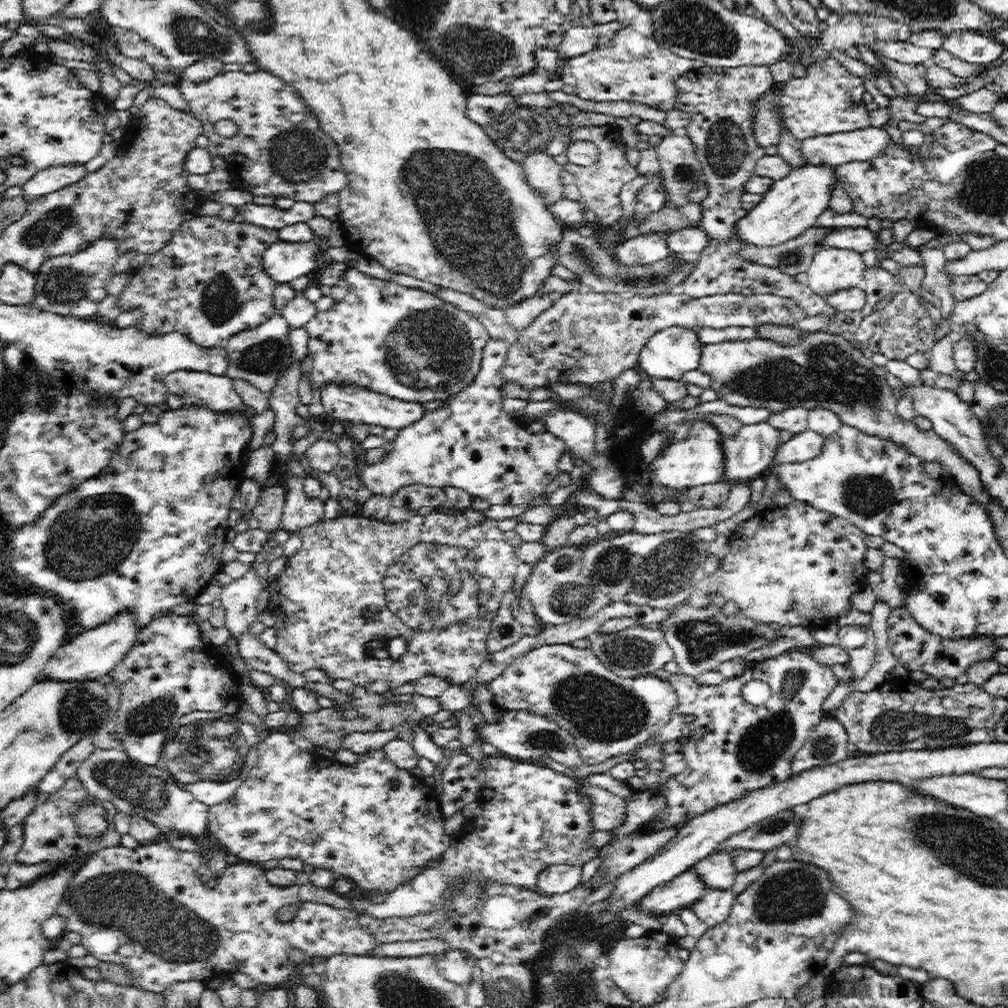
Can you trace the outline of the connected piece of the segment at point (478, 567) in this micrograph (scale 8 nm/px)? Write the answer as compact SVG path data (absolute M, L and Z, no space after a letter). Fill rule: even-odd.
M432 512L424 516L414 516L406 523L394 525L385 524L382 521L373 520L363 516L351 516L338 519L325 518L322 522L302 528L298 532L302 537L300 550L289 558L286 570L272 582L268 582L266 589L269 592L268 609L276 618L277 644L273 649L285 660L287 668L291 672L302 674L312 668L324 670L326 676L334 680L351 680L355 685L365 687L368 691L382 694L391 692L402 684L412 683L424 676L439 676L445 678L452 685L461 685L470 680L475 680L474 675L484 662L489 652L487 649L487 637L491 630L491 624L500 608L500 602L504 593L514 584L517 568L522 561L516 557L515 548L523 541L514 530L502 532L497 527L496 520L487 519L479 526L471 526L464 514L446 515L444 512ZM381 637L402 638L407 641L406 652L397 659L377 659L365 654L365 644L373 639Z

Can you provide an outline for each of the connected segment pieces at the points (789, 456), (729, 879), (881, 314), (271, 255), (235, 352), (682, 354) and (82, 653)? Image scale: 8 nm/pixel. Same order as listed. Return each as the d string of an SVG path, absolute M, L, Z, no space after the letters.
M810 430L793 435L790 440L776 448L770 467L780 463L806 462L810 458L816 458L822 452L824 440L825 437L821 434Z
M715 851L694 865L693 871L707 890L728 890L732 888L737 875L737 868L728 852Z
M906 290L898 293L881 310L873 309L869 316L862 318L854 338L857 342L868 344L872 352L883 354L888 360L904 361L918 351L928 352L936 342L935 332L936 327L928 311L918 302L917 296Z
M280 241L261 256L263 272L278 283L287 283L315 272L316 243Z
M280 314L270 316L266 322L249 331L242 331L231 336L224 347L228 353L229 365L225 372L228 377L247 380L264 393L268 394L275 380L292 364L293 354L289 345L288 333L291 326Z
M678 325L664 327L662 330L656 331L641 348L637 368L646 372L652 379L680 381L688 370L699 368L703 345L694 328Z
M131 612L118 614L109 622L97 626L97 630L86 630L78 634L74 640L64 644L56 650L54 656L46 663L42 672L35 678L35 682L59 681L59 682L88 682L99 680L106 676L121 660L122 657L134 647L134 642L141 632L135 624Z

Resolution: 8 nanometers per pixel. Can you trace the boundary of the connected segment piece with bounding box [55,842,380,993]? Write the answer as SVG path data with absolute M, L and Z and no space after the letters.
M152 842L140 845L135 849L123 847L122 845L102 847L101 849L94 850L75 872L72 882L67 886L67 889L55 908L55 915L65 918L66 932L70 931L80 934L81 944L86 948L88 954L95 956L102 962L111 962L126 967L131 973L136 986L141 990L154 993L163 993L170 985L174 985L176 982L200 981L206 983L208 980L212 979L214 974L222 972L228 972L229 974L242 973L248 975L259 984L279 986L282 982L287 980L290 974L295 970L294 967L296 964L288 958L288 953L291 948L302 949L304 956L309 960L312 957L331 957L334 955L366 956L374 947L380 944L380 942L368 932L367 927L362 927L358 923L358 913L355 913L355 910L352 910L352 908L338 909L326 904L306 901L300 904L297 915L291 921L278 921L278 910L280 910L282 906L298 904L298 902L300 902L298 898L298 885L287 887L274 886L273 883L268 882L264 870L261 868L251 865L250 862L236 862L227 865L225 873L223 873L218 880L215 890L212 888L208 889L205 884L200 881L200 875L196 873L196 870L198 870L198 867L201 865L200 862L200 853L176 850L172 848L168 842L160 842L160 844L154 844L154 842Z

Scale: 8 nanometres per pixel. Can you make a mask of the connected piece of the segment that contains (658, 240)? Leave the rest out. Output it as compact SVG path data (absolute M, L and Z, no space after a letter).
M670 231L641 235L630 240L619 239L614 247L614 255L622 265L640 266L658 262L672 255L666 243L668 234Z

